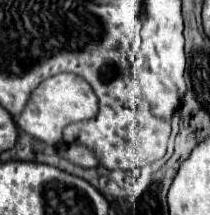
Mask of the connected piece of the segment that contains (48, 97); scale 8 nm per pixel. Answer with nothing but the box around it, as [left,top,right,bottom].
[18,74,98,142]

